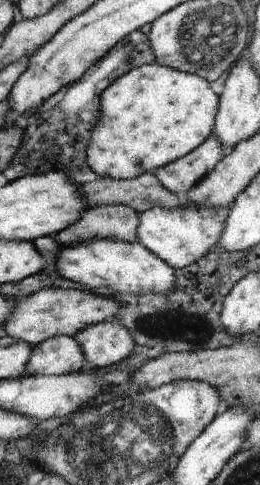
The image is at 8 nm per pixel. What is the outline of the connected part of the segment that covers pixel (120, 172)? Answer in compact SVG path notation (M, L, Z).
M158 63L133 66L126 74L111 82L102 92L100 118L90 130L86 162L98 177L133 179L152 173L180 157L186 156L213 134L220 104L210 83L203 78Z

